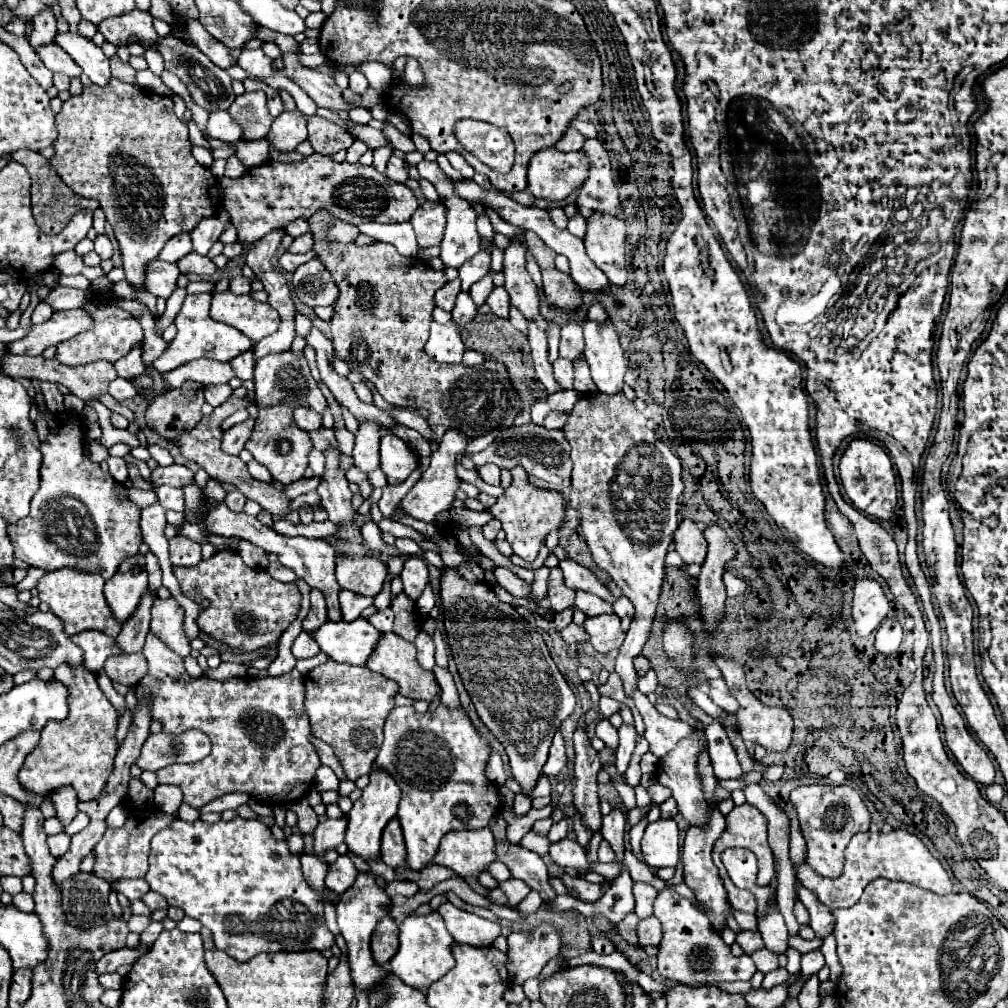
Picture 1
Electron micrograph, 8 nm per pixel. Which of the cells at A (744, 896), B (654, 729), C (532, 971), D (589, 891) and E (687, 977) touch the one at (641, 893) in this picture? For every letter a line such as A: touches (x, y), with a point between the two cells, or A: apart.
A: apart
B: apart
C: apart
D: apart
E: touches (653, 903)

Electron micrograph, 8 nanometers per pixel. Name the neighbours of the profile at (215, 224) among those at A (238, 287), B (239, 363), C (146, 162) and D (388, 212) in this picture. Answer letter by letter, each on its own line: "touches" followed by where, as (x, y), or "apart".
A: apart
B: apart
C: touches (203, 218)
D: touches (227, 213)

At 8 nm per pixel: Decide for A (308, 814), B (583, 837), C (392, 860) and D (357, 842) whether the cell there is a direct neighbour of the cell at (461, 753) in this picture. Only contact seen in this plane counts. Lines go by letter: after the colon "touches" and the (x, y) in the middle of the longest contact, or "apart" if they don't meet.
A: apart
B: apart
C: touches (403, 838)
D: touches (395, 783)

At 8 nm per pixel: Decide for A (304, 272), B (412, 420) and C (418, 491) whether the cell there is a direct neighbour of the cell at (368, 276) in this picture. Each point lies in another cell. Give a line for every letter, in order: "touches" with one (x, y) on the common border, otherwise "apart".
A: touches (331, 277)
B: touches (431, 429)
C: touches (455, 429)

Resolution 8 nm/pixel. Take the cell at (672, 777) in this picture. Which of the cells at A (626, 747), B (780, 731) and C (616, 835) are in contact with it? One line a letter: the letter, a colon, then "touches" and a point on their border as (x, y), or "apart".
A: apart
B: apart
C: apart

